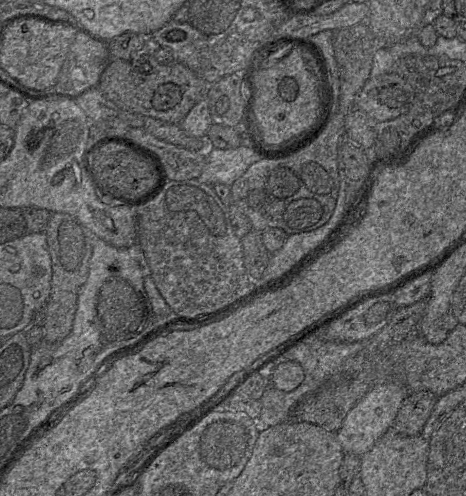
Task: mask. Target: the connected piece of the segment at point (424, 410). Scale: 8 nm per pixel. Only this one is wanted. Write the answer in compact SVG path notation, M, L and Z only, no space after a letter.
M430 392L409 393L401 404L392 429L403 436L418 436L428 420L437 397Z

